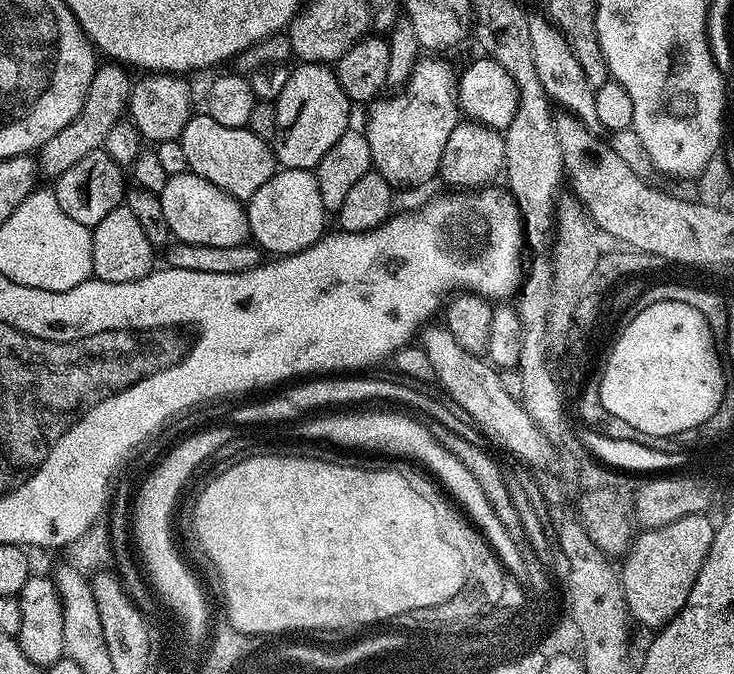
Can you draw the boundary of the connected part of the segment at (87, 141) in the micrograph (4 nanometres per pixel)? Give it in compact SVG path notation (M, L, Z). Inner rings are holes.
M104 62L97 67L94 78L90 78L90 90L86 90L86 102L76 115L76 120L70 122L70 126L58 130L58 134L54 134L50 142L39 148L40 172L44 171L49 178L61 176L66 174L66 170L70 170L70 166L82 162L86 154L103 149L106 134L110 134L111 128L122 119L128 107L134 83L133 77L128 77L128 72L129 69L120 62Z

